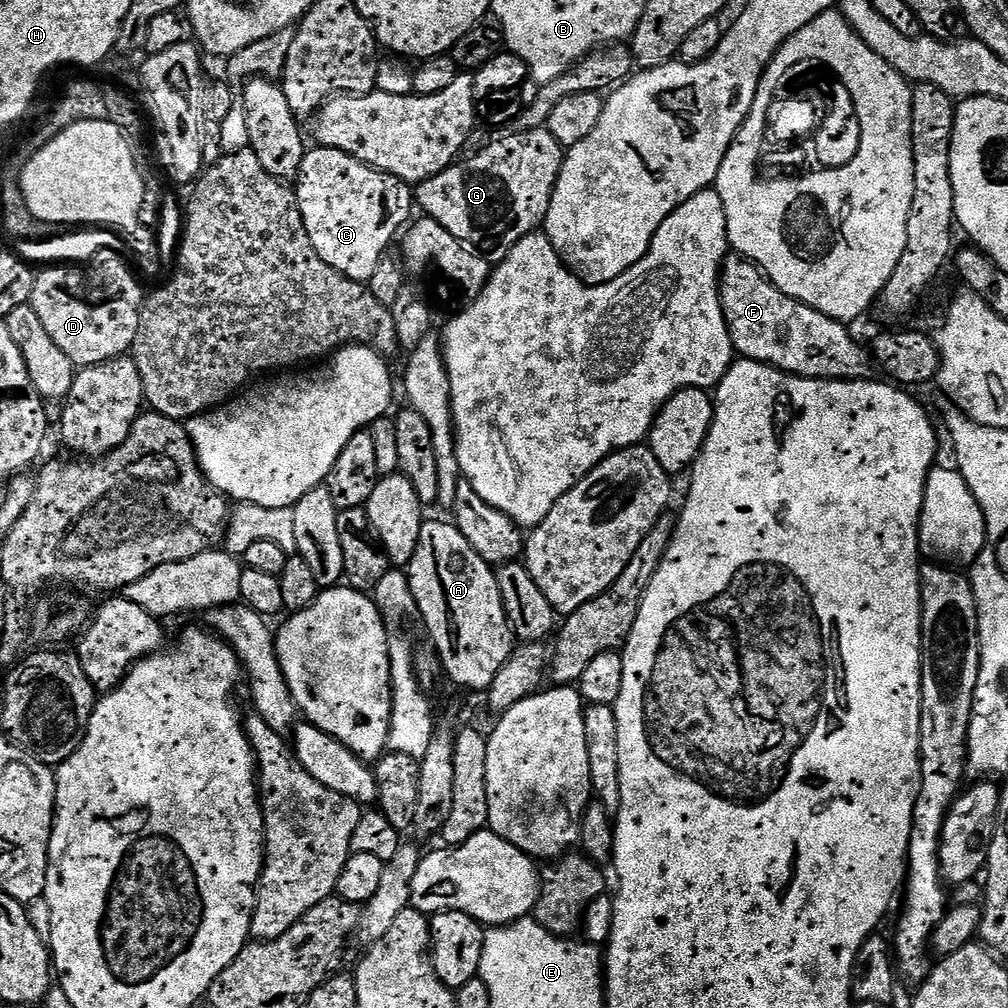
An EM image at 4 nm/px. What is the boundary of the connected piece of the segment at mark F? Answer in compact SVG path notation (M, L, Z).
M729 254L720 269L720 301L726 318L728 333L737 357L779 368L790 376L805 376L811 380L871 380L877 375L872 353L852 337L847 323L835 320L778 290L771 280L752 263L739 254Z

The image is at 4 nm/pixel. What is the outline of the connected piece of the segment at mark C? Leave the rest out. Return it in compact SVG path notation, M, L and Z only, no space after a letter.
M323 146L313 149L305 151L295 185L306 234L310 234L310 242L322 262L334 266L346 278L367 282L385 259L384 251L391 246L396 231L398 236L413 219L413 185L363 164L342 150Z

